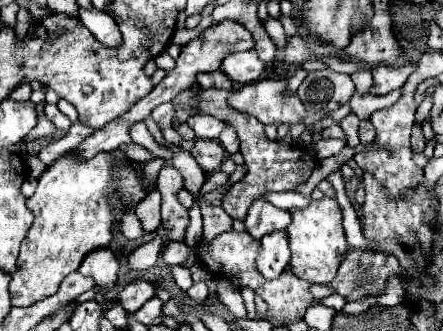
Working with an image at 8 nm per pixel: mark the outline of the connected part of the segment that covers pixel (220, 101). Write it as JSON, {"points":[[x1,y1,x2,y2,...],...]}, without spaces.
{"points":[[218,88,204,90,200,94,200,100,202,100,200,102,202,114,212,114,216,118,222,118,224,122,228,122,236,128,238,138,240,138,240,152,242,152,244,162,248,166,248,174,240,182,230,186,228,192,222,196,222,208,228,212,228,216,232,216,236,220,244,220,244,214,248,214,248,206,252,206,252,202,256,198,260,198,262,194,266,194,266,192,290,192,298,184,302,184,310,178,310,174,316,166,312,152,308,148,286,146,286,144,272,142,272,140,264,138,264,126,260,124,260,120,246,116,238,110,232,110,232,106,228,106,228,90,218,90]]}

